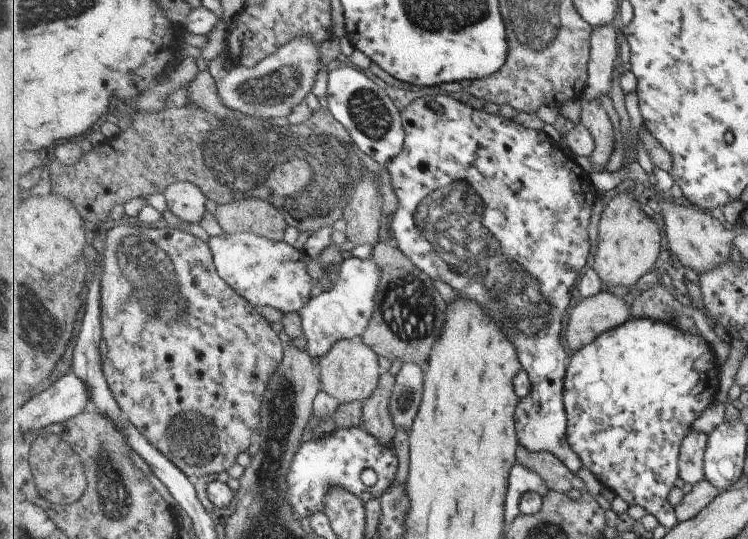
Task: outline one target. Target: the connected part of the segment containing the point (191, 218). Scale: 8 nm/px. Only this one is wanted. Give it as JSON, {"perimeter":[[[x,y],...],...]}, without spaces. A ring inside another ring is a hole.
{"perimeter":[[[176,181],[171,183],[163,194],[167,207],[181,221],[197,224],[203,220],[207,212],[207,198],[199,186],[187,181]]]}

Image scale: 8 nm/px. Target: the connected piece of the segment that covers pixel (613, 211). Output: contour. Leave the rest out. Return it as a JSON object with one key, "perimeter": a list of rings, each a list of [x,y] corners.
{"perimeter":[[[617,193],[605,205],[599,224],[593,268],[607,287],[615,285],[633,288],[641,276],[656,270],[657,260],[665,255],[666,243],[661,242],[665,235],[661,233],[659,224],[643,212],[632,193]]]}

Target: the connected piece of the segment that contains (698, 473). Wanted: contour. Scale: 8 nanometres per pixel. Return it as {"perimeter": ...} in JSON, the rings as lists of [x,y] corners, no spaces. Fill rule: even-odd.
{"perimeter":[[[693,430],[682,442],[680,478],[691,485],[706,478],[704,458],[709,437],[707,433]]]}

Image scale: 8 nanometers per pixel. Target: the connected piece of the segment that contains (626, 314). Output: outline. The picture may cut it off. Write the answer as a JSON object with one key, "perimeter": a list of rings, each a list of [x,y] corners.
{"perimeter":[[[607,290],[580,301],[574,306],[568,320],[566,341],[569,349],[572,352],[581,350],[585,346],[590,345],[596,338],[599,338],[601,334],[614,329],[616,326],[625,324],[625,322],[633,318],[630,308],[631,304],[625,304],[621,298],[617,298],[617,296],[609,293]]]}

